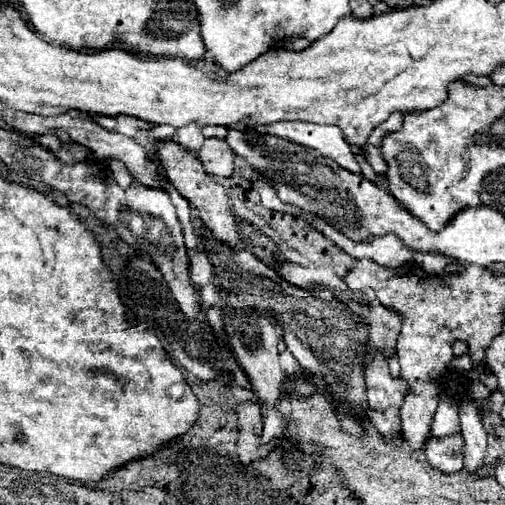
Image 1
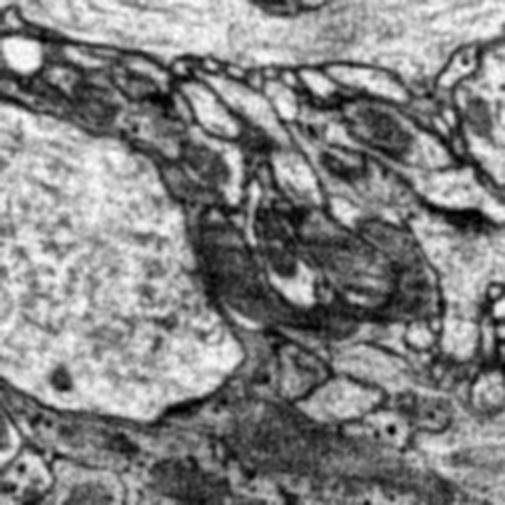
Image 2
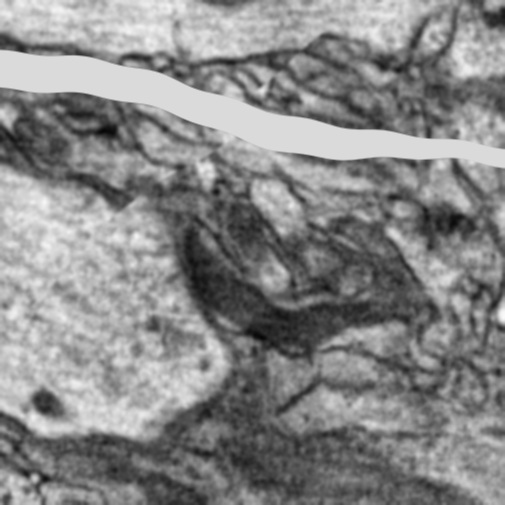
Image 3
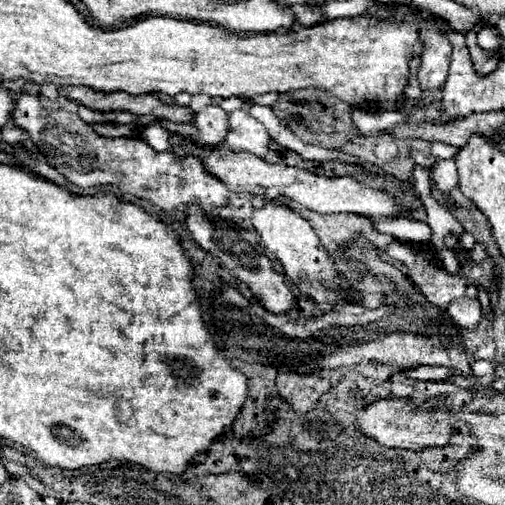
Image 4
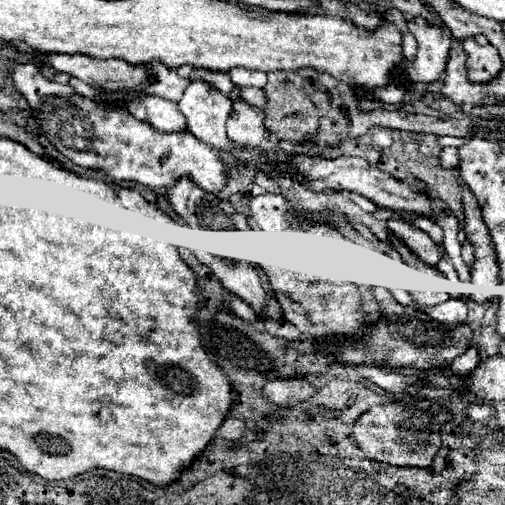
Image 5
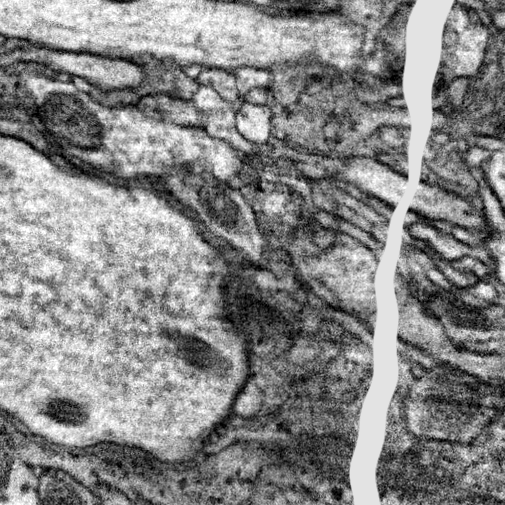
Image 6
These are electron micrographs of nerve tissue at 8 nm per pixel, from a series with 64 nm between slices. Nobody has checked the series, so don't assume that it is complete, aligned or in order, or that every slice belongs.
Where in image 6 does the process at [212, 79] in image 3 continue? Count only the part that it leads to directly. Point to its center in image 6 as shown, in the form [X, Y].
[253, 121]

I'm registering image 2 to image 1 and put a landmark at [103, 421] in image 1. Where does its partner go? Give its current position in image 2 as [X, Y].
[141, 361]

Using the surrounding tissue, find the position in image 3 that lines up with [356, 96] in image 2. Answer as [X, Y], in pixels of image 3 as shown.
[328, 67]

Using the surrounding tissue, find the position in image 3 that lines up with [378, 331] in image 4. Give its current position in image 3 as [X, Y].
[370, 313]

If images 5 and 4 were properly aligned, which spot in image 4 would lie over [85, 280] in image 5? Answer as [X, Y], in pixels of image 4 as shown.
[99, 275]

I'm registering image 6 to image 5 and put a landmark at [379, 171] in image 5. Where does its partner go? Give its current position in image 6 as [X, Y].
[391, 172]

